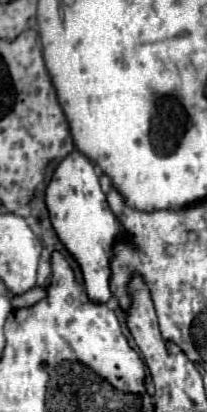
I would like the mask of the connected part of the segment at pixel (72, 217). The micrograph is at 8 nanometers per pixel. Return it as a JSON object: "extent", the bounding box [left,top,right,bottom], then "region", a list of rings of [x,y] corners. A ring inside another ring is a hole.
{"extent":[45,153,119,303],"region":[[[69,153],[55,169],[53,179],[45,193],[49,217],[55,233],[67,247],[67,251],[79,261],[87,295],[93,303],[107,303],[111,299],[109,291],[109,267],[107,255],[111,255],[111,239],[115,239],[115,231],[119,231],[119,223],[115,223],[115,215],[107,207],[105,193],[99,187],[99,177],[95,173],[93,163],[81,153]]]}

